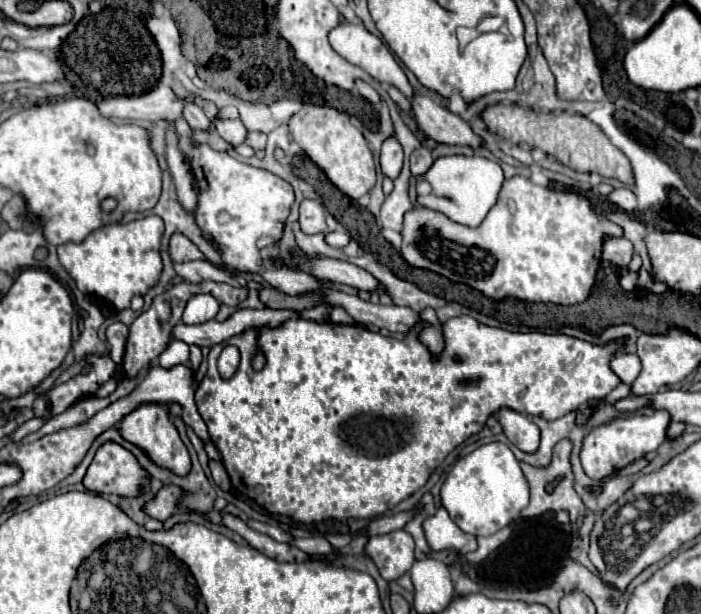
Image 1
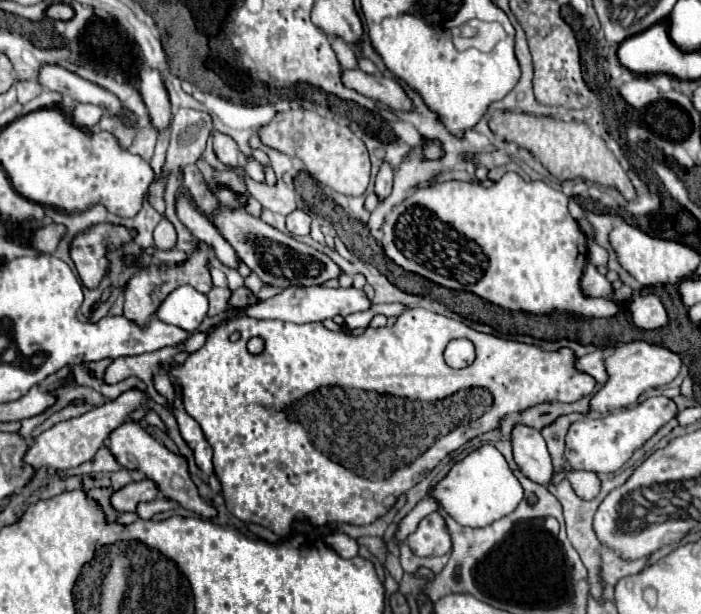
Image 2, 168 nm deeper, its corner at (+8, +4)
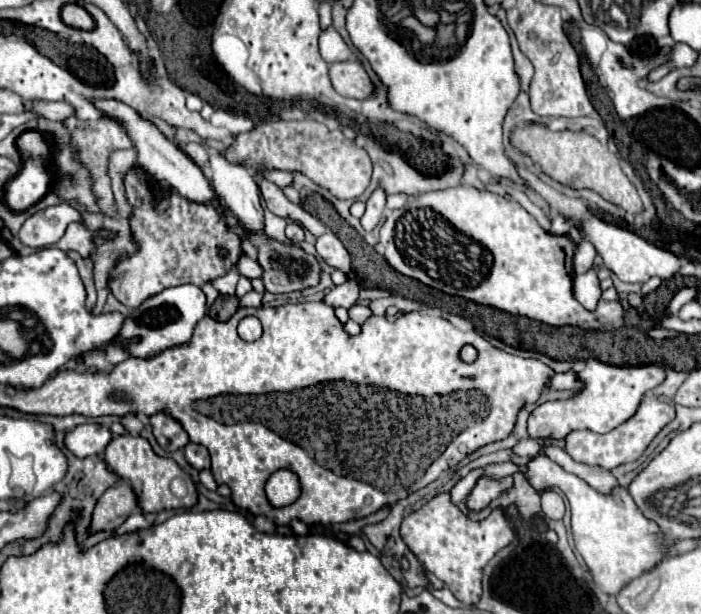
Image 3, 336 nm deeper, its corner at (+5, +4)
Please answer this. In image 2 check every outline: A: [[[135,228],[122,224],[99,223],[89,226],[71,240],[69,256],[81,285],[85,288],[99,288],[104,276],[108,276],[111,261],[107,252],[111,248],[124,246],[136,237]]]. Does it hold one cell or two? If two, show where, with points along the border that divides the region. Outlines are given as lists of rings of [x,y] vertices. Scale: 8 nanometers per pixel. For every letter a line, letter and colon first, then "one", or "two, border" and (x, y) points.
A: one

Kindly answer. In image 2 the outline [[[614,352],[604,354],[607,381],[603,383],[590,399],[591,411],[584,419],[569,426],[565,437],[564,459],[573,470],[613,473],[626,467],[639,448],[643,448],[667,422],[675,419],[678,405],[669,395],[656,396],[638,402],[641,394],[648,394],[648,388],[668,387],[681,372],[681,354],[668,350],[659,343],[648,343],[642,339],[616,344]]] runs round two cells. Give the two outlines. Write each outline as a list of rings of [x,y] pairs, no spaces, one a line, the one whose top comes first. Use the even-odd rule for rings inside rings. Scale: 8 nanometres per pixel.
[[[639,339],[616,344],[614,347],[616,347],[614,352],[604,354],[608,377],[606,383],[603,383],[590,399],[590,414],[605,415],[614,410],[635,405],[641,394],[648,394],[648,388],[656,388],[662,384],[668,387],[684,365],[681,354],[672,352],[659,343],[652,344]]]
[[[669,395],[645,397],[643,402],[637,402],[627,408],[614,410],[605,415],[588,414],[569,426],[565,437],[564,459],[573,470],[591,470],[592,472],[613,473],[626,467],[631,457],[639,448],[643,448],[667,422],[675,419],[679,412],[678,405]]]

